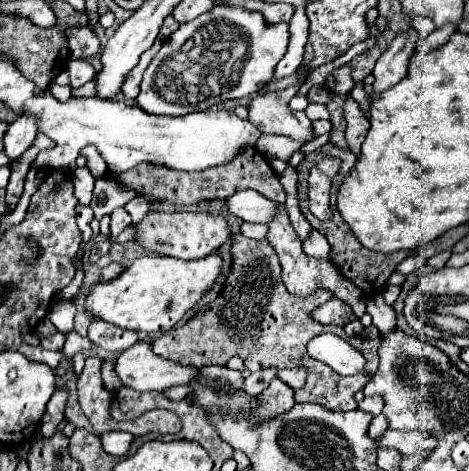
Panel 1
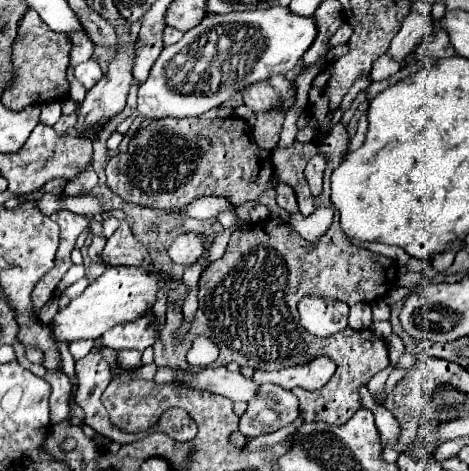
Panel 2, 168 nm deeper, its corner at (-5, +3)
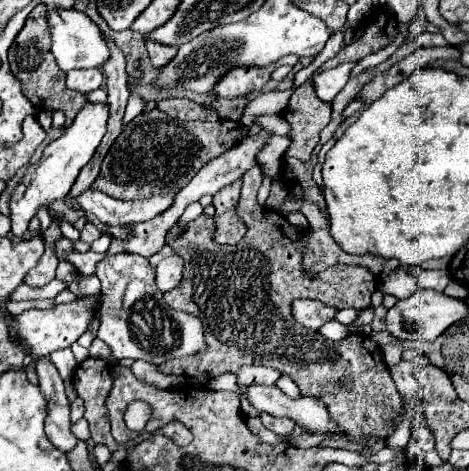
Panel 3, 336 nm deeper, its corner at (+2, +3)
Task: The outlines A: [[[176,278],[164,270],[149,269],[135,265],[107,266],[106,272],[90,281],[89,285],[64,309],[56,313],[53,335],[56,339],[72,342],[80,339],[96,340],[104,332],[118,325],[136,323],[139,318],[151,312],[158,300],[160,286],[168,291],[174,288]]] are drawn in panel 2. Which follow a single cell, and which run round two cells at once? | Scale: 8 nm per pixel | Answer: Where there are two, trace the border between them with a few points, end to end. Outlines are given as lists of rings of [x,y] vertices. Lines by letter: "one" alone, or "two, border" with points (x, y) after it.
A: one

